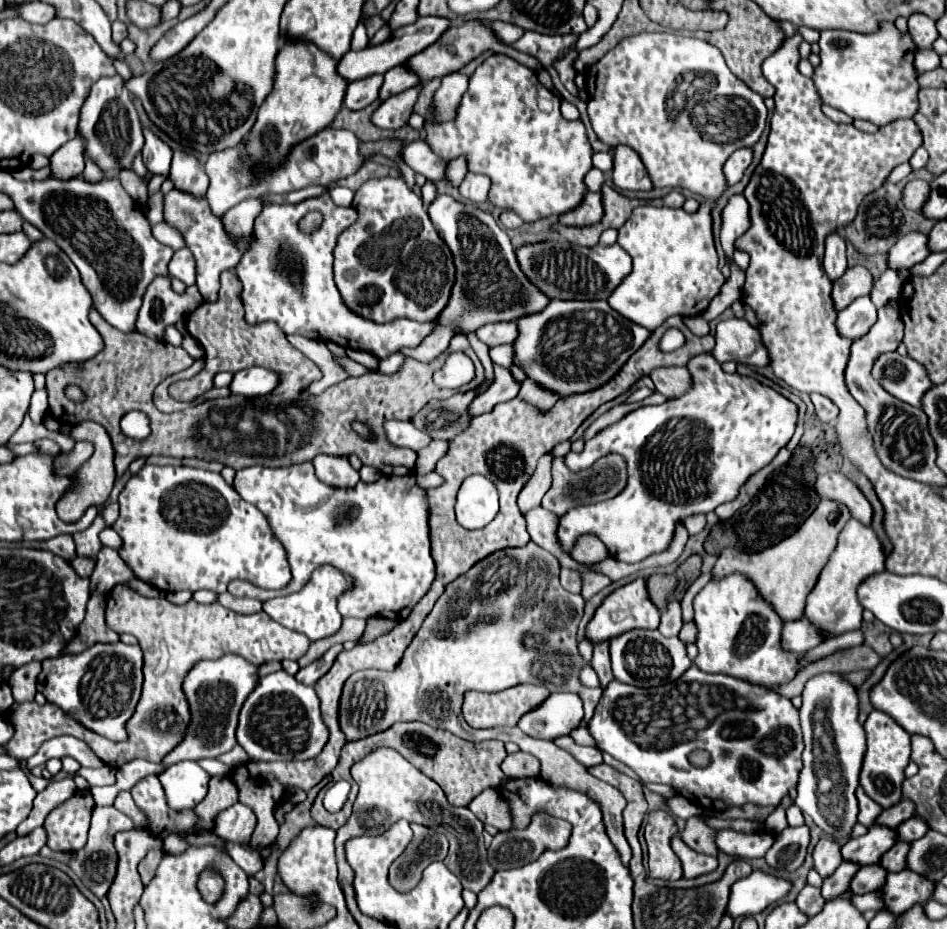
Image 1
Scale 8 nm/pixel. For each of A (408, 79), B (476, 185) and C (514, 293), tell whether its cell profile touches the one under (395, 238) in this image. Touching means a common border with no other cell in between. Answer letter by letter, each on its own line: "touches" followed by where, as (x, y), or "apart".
A: apart
B: apart
C: touches (452, 259)

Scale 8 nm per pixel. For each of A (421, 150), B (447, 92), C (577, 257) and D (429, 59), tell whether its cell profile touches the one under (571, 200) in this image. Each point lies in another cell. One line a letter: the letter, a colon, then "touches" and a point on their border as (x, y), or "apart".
A: touches (433, 151)
B: touches (455, 109)
C: apart
D: touches (516, 61)

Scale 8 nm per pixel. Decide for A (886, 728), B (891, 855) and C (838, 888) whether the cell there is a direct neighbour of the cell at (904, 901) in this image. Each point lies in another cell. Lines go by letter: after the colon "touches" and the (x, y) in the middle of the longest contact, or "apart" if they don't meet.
A: apart
B: touches (896, 871)
C: apart

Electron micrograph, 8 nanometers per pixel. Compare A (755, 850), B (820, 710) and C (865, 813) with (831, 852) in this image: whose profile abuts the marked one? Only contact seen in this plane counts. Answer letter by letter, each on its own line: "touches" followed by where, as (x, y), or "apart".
A: apart
B: touches (831, 838)
C: apart

